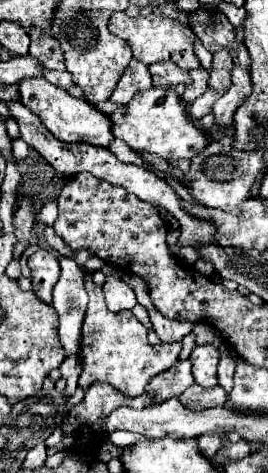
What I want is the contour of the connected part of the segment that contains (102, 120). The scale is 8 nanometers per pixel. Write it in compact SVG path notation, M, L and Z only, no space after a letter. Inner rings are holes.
M31 77L23 79L19 83L19 93L21 93L21 103L29 107L35 115L41 117L43 125L61 141L65 143L89 143L97 147L109 147L113 141L111 133L111 119L97 111L87 99L77 99L69 95L65 89L49 83L45 77Z

